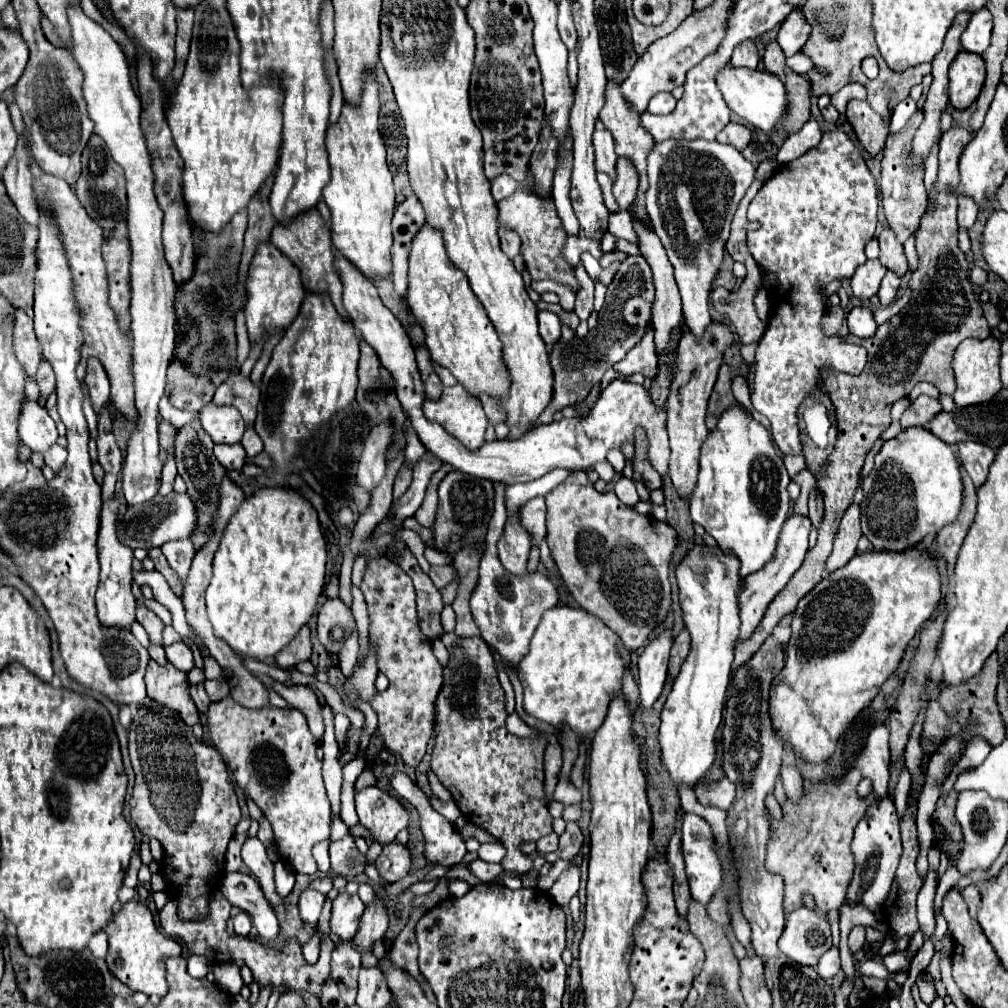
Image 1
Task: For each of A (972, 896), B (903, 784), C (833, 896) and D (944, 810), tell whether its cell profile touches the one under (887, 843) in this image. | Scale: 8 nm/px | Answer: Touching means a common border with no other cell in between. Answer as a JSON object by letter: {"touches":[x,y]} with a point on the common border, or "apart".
{"A":"apart","B":{"touches":[894,804]},"C":{"touches":[852,852]},"D":"apart"}

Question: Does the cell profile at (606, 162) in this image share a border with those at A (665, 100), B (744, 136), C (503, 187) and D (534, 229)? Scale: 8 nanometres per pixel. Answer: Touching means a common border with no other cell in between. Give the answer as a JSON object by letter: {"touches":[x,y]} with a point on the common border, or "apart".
{"A":"apart","B":"apart","C":"apart","D":"apart"}

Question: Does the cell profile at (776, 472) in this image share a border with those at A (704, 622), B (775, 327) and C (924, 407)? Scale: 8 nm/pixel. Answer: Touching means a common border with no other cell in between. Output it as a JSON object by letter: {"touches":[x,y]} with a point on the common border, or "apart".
{"A":{"touches":[735,558]},"B":{"touches":[773,442]},"C":"apart"}

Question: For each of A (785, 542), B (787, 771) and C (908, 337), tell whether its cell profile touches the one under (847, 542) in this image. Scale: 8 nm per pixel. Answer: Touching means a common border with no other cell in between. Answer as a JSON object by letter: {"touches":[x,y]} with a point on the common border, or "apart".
{"A":"apart","B":"apart","C":{"touches":[836,534]}}

